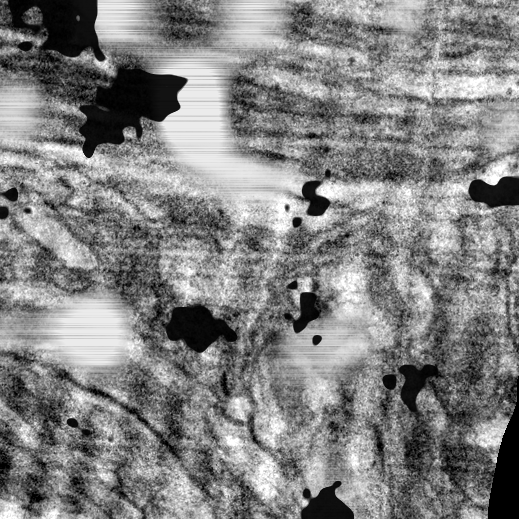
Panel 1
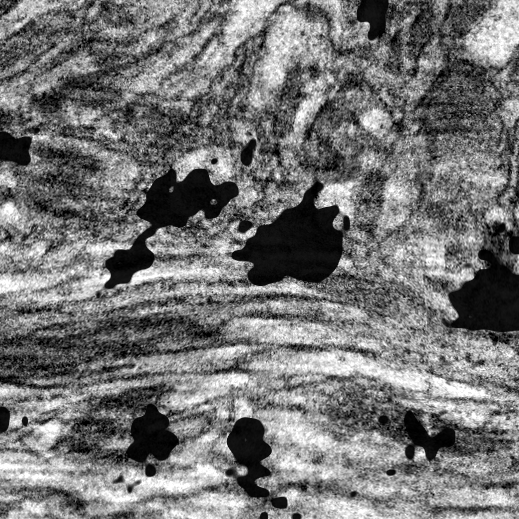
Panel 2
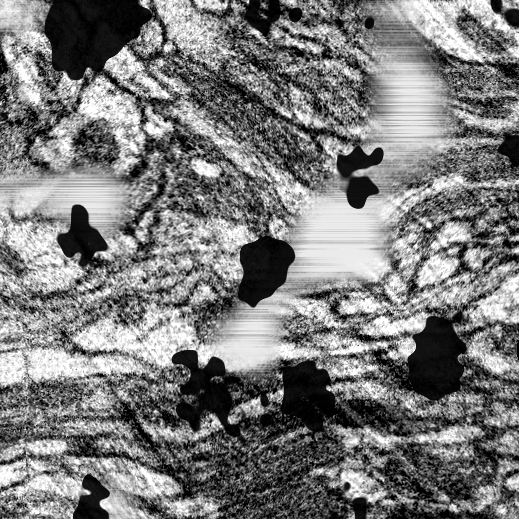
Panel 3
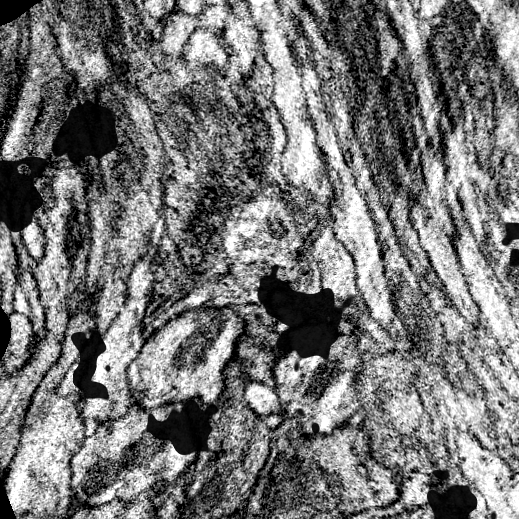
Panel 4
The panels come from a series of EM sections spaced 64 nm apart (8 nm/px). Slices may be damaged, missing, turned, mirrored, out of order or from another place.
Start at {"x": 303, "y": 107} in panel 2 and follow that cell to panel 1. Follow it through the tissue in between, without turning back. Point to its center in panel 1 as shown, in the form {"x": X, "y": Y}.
{"x": 291, "y": 397}

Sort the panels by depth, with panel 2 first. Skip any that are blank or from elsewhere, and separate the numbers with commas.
2, 4, 1, 3

